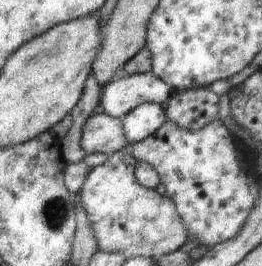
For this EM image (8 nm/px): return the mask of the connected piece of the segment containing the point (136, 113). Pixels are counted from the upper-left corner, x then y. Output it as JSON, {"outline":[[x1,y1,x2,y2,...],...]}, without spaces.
{"outline":[[145,102,133,108,121,121,129,146,151,136,166,120,165,108,158,103]]}

